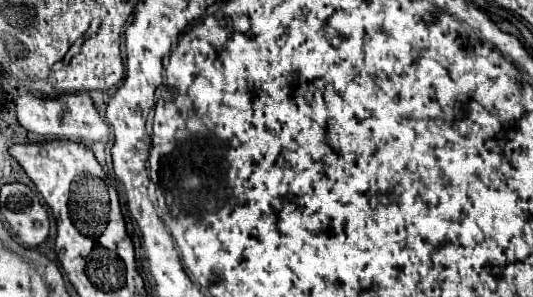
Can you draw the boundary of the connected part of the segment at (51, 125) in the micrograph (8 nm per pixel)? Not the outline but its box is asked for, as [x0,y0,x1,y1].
[16,95,108,141]

